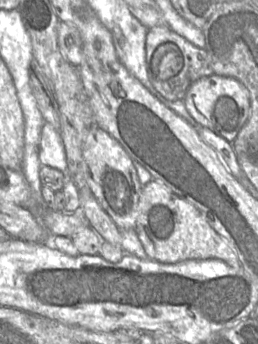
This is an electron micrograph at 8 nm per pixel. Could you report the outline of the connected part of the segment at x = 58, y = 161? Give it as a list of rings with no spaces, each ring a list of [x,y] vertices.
[[[47,123],[41,130],[38,158],[41,167],[48,166],[58,169],[64,175],[67,175],[68,163],[61,134]]]

